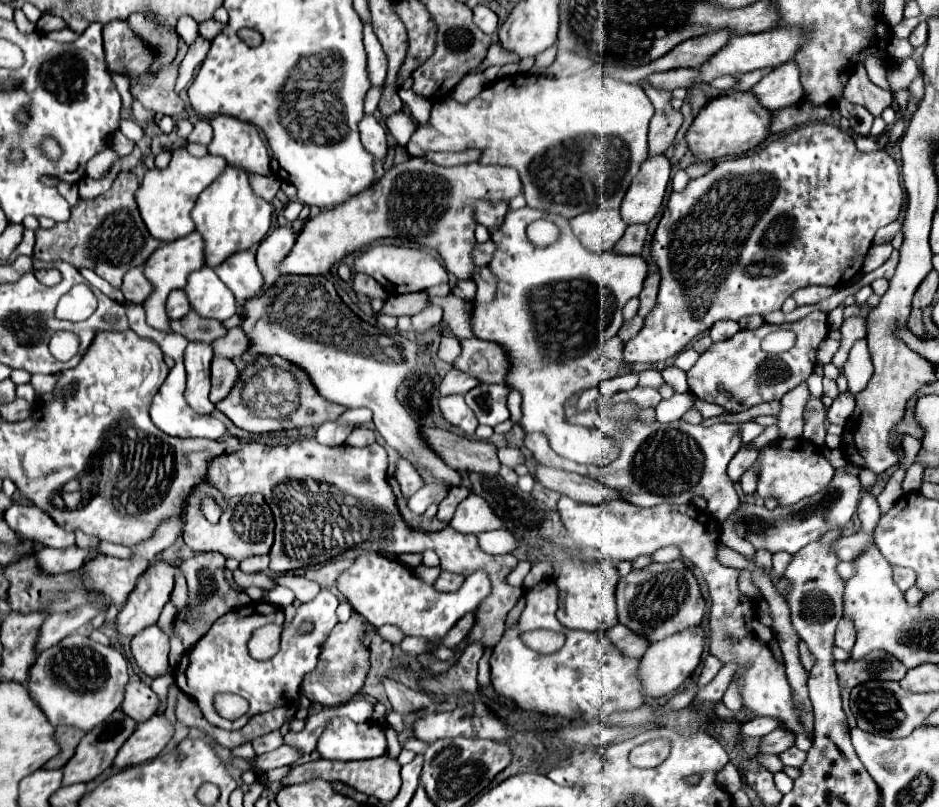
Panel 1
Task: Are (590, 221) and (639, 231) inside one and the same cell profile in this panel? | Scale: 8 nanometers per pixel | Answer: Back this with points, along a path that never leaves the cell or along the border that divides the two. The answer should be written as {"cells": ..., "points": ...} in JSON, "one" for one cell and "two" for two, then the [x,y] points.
{"cells":"two","points":[[612,251],[613,246],[615,246],[615,244],[623,237],[623,234],[625,233],[625,230],[627,229],[628,225]]}

